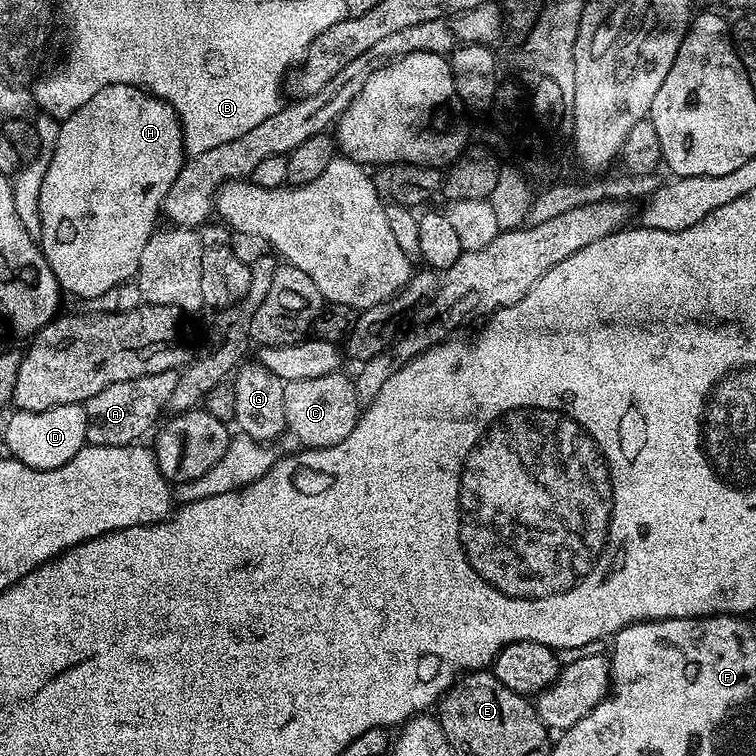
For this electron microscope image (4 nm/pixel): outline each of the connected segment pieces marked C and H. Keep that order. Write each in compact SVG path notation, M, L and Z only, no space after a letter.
M337 370L322 374L322 378L302 378L287 381L283 388L283 412L287 431L298 440L304 448L329 448L358 422L362 411L362 402L356 393L356 382L351 375L343 376Z
M106 86L60 126L53 158L42 181L39 245L61 289L72 296L104 296L111 288L135 277L142 250L157 231L164 199L174 178L184 169L184 135L176 111L142 88Z

